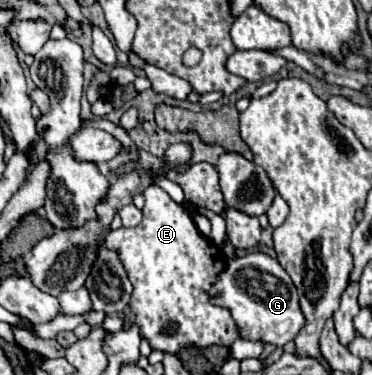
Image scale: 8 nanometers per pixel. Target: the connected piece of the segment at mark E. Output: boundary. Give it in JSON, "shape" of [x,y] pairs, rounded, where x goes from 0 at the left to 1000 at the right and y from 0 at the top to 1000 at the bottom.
{"shape":[[[406,493],[384,509],[384,525],[390,525],[384,589],[358,611],[293,616],[282,632],[288,653],[320,669],[325,701],[358,755],[358,792],[347,803],[347,819],[363,840],[363,867],[374,872],[374,893],[401,909],[411,936],[460,941],[460,947],[481,947],[481,936],[503,925],[535,925],[535,931],[567,920],[621,925],[642,899],[642,872],[632,867],[621,829],[573,813],[562,792],[562,771],[578,755],[578,739],[610,707],[599,664],[589,664],[567,637],[540,627],[508,563],[492,547],[470,541],[438,504]]]}

